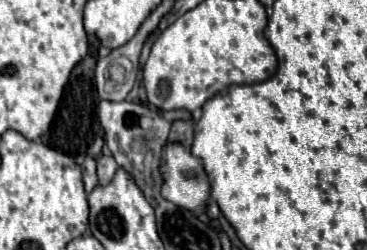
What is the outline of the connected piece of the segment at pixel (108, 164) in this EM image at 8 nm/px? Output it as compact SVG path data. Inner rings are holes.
M100 155L100 157L98 157L98 181L100 181L100 185L110 183L110 181L114 179L114 175L116 175L118 169L120 169L120 167L118 167L118 163L116 163L112 157Z

